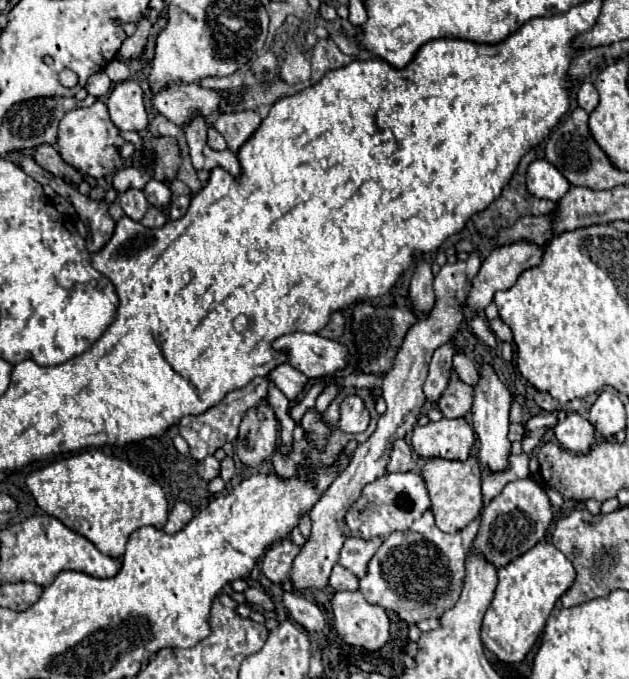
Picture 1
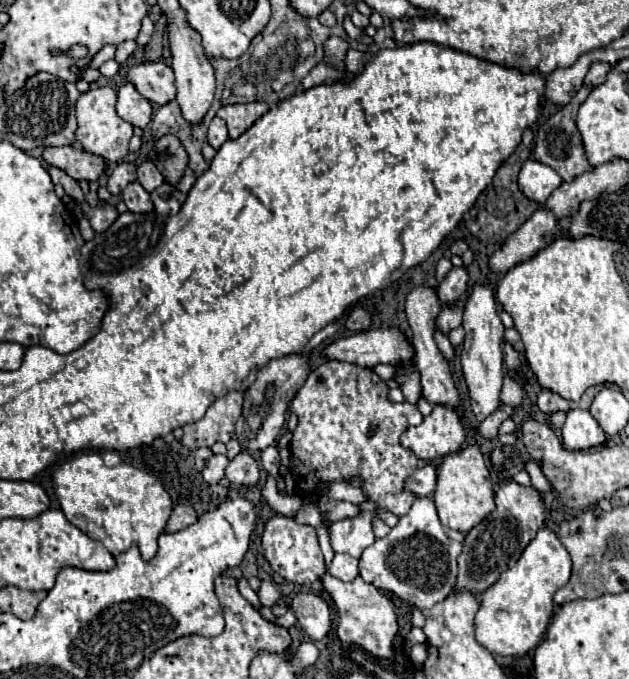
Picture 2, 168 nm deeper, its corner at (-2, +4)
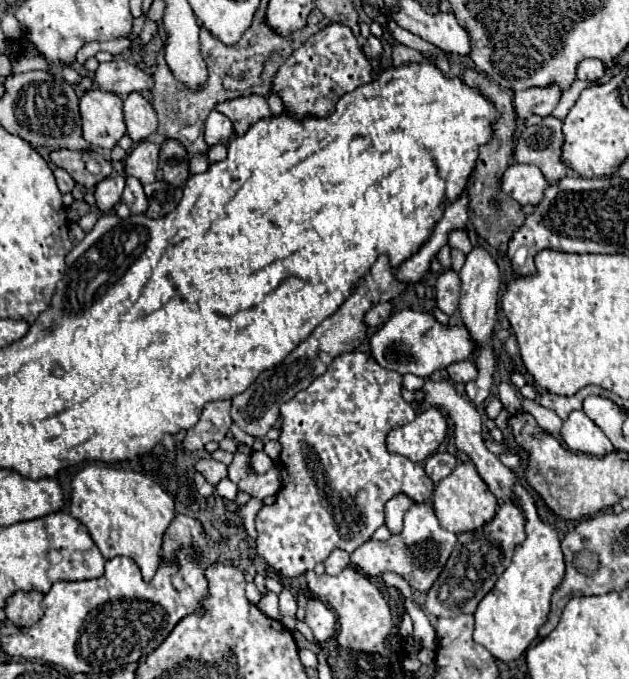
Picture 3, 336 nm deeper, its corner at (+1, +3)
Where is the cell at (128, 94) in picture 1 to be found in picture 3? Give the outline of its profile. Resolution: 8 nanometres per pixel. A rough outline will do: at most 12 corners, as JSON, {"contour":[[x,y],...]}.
{"contour":[[141,93],[125,99],[127,135],[135,143],[157,131],[157,113]]}

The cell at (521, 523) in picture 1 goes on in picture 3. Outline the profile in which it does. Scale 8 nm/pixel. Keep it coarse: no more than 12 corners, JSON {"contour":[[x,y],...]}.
{"contour":[[523,511],[461,533],[425,593],[433,617],[475,613],[525,541]]}

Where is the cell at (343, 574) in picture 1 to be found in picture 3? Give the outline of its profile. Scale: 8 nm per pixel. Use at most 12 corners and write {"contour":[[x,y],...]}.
{"contour":[[343,549],[325,559],[325,573],[337,575],[349,567],[349,553]]}

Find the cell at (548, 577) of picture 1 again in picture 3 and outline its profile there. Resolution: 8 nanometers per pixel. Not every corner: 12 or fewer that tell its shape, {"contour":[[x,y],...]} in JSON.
{"contour":[[523,485],[525,541],[475,611],[475,643],[515,661],[565,575]]}

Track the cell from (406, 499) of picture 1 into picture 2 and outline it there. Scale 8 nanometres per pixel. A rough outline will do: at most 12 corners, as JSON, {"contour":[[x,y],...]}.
{"contour":[[436,466],[418,468],[404,490],[432,496],[436,490]]}

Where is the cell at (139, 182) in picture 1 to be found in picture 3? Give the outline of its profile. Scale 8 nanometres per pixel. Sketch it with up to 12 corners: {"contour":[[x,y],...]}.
{"contour":[[123,175],[97,183],[95,203],[109,213],[125,187]]}

